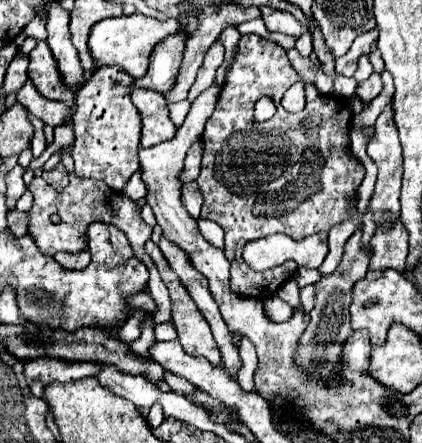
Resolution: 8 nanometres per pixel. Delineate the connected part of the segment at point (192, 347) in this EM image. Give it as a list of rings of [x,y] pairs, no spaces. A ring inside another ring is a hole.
[[[151,240],[147,242],[145,246],[147,254],[151,256],[151,260],[155,262],[165,286],[169,288],[169,294],[171,294],[171,308],[175,312],[175,328],[177,328],[177,334],[179,334],[179,344],[183,346],[183,350],[189,354],[189,356],[205,356],[213,366],[221,366],[221,352],[217,352],[217,344],[213,340],[213,334],[211,334],[211,328],[207,324],[207,320],[201,316],[199,308],[193,304],[193,300],[189,300],[189,292],[185,292],[185,288],[181,288],[181,280],[177,280],[177,274],[173,270],[169,270],[169,264],[165,264],[165,258],[161,256],[161,250],[157,244],[153,244]]]

